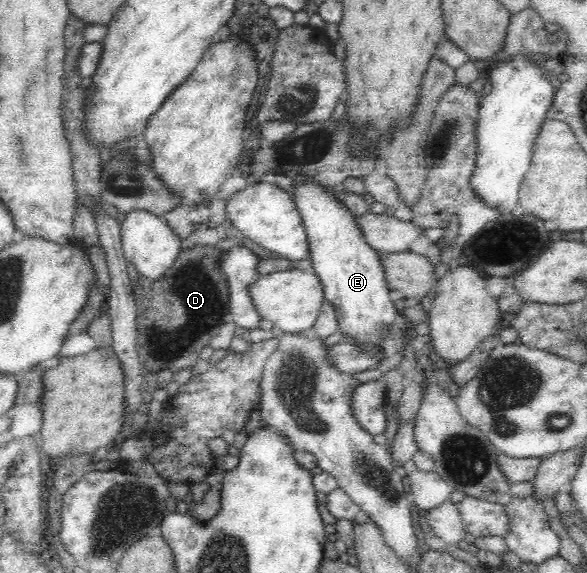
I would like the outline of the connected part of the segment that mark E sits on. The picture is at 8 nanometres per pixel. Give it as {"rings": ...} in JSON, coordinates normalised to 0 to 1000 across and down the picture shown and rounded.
{"rings":[[[508,312],[501,319],[496,340],[506,366],[511,370],[523,410],[525,450],[530,452],[526,471],[542,482],[550,501],[554,525],[567,532],[571,548],[576,550],[576,578],[583,583],[586,595],[595,592],[595,597],[608,602],[612,609],[639,609],[646,616],[654,616],[654,595],[664,586],[676,541],[661,520],[664,504],[658,494],[644,440],[624,424],[622,414],[617,414],[613,401],[605,394],[605,373],[576,354],[564,340],[559,326]]]}

